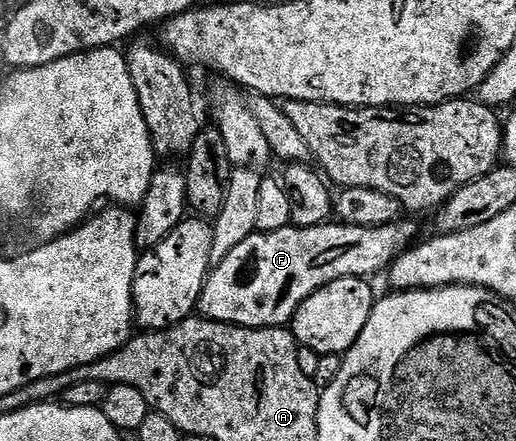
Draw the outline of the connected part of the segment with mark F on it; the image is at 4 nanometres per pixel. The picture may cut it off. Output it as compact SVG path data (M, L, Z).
M399 218L394 223L388 226L352 226L351 224L343 224L341 222L327 222L324 224L317 224L311 228L281 228L275 232L260 232L255 231L253 236L244 238L244 242L240 242L240 246L236 246L236 250L232 250L232 254L228 254L228 258L217 261L213 265L212 271L206 278L206 285L202 287L202 297L198 299L197 311L201 313L205 319L216 320L220 323L234 324L237 327L246 328L281 328L289 325L293 321L296 310L300 310L300 306L308 299L313 292L320 290L324 286L328 286L328 282L336 282L340 278L348 278L349 276L360 276L363 278L373 277L373 272L389 269L393 264L394 259L415 241L419 239L418 224L414 218Z

